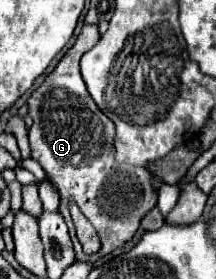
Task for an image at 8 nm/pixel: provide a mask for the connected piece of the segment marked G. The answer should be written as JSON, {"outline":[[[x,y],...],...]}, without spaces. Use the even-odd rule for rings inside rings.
{"outline":[[[84,24],[74,46],[64,54],[58,66],[46,76],[42,86],[28,98],[30,116],[34,120],[30,128],[30,156],[40,162],[50,176],[54,188],[60,192],[58,212],[64,216],[70,238],[74,242],[78,262],[96,262],[106,254],[122,248],[138,230],[140,220],[156,206],[156,190],[152,186],[152,174],[144,166],[116,164],[114,160],[114,124],[98,110],[86,84],[80,76],[78,60],[86,48],[92,48],[100,40],[98,24]],[[68,200],[74,200],[82,214],[96,228],[102,248],[88,256],[76,238],[74,224],[68,212]]]}

